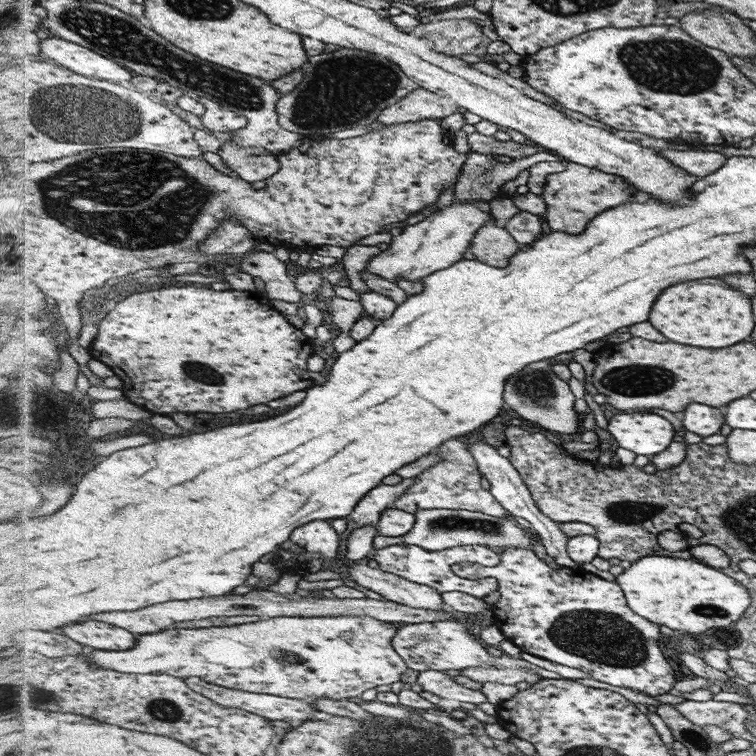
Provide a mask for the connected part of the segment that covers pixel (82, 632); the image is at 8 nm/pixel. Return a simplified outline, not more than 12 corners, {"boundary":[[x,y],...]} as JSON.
{"boundary":[[90,620],[63,633],[87,649],[130,650],[131,630]]}

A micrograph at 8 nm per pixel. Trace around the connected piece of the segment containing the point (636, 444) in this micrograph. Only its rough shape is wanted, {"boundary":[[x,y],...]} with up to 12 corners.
{"boundary":[[625,411],[608,431],[620,448],[651,458],[674,441],[658,414]]}

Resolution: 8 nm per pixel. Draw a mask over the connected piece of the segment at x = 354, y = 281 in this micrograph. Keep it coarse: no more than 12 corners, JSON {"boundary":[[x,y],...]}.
{"boundary":[[356,243],[340,256],[344,271],[357,293],[372,290],[361,272],[382,252],[377,246]]}

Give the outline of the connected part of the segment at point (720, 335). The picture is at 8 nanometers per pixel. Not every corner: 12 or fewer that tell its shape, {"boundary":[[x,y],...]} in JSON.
{"boundary":[[704,278],[664,290],[652,326],[728,348],[750,336],[746,296]]}

